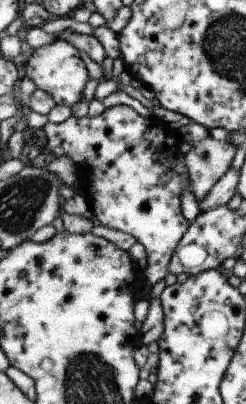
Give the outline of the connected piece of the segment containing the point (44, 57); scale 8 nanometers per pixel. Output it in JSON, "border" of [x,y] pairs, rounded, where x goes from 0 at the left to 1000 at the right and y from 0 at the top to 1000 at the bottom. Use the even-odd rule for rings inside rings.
{"border":[[[228,101],[211,111],[159,116],[122,141],[122,151],[98,158],[106,188],[146,210],[211,233],[236,260],[301,265],[341,250],[341,225],[358,196],[350,156],[325,141],[325,126],[276,101]]]}

